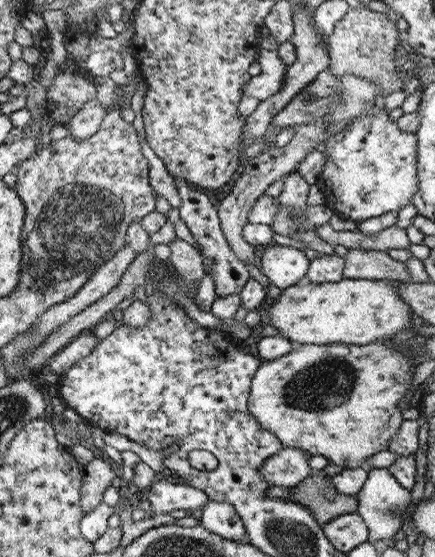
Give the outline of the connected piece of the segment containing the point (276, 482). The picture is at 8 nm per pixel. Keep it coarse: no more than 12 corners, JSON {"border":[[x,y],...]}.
{"border":[[283,447],[263,461],[269,487],[293,488],[313,473],[309,452]]}

